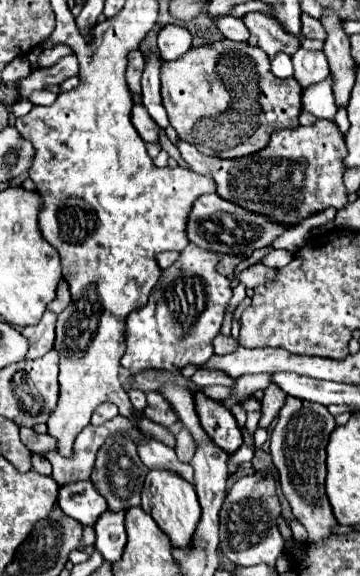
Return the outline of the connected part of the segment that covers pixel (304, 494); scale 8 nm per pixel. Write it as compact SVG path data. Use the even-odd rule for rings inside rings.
M287 396L283 408L279 410L277 424L271 432L271 458L279 472L281 490L289 500L295 518L307 528L309 544L325 542L337 526L333 508L329 504L329 498L325 496L325 446L333 428L335 418L325 406Z

